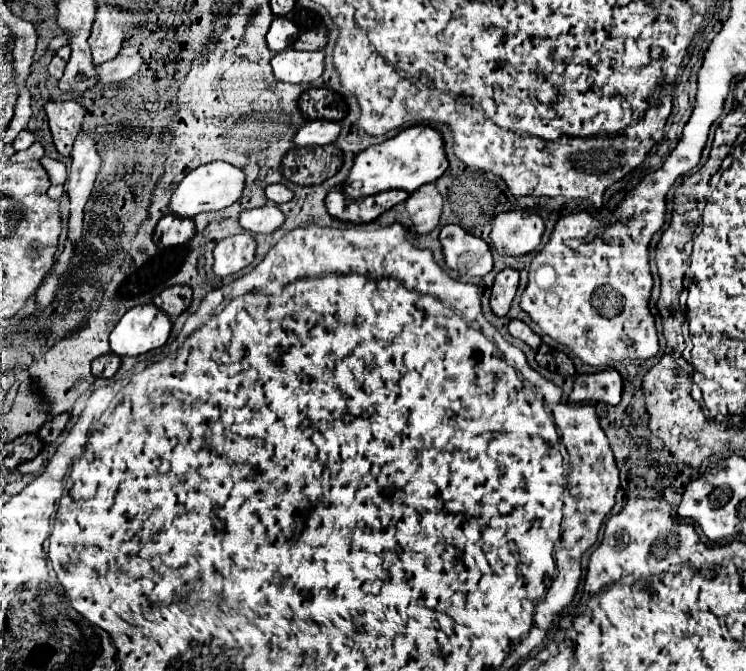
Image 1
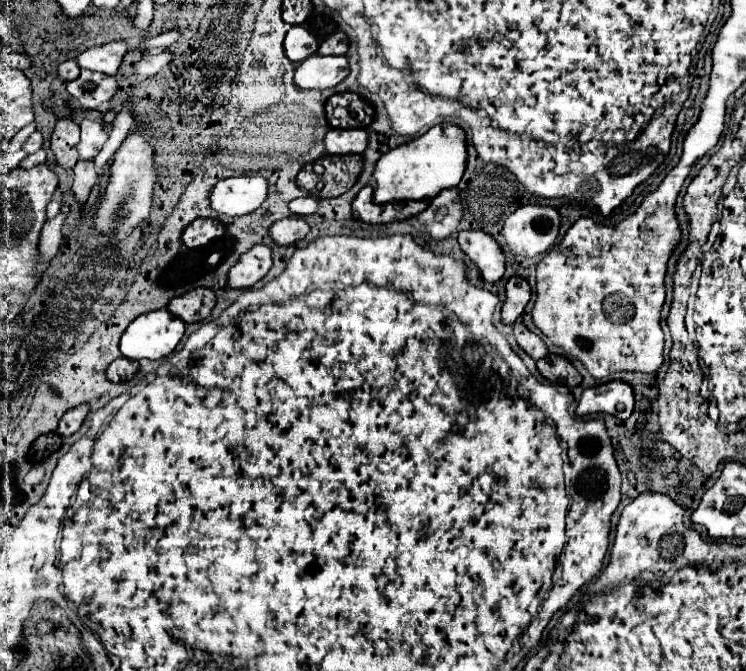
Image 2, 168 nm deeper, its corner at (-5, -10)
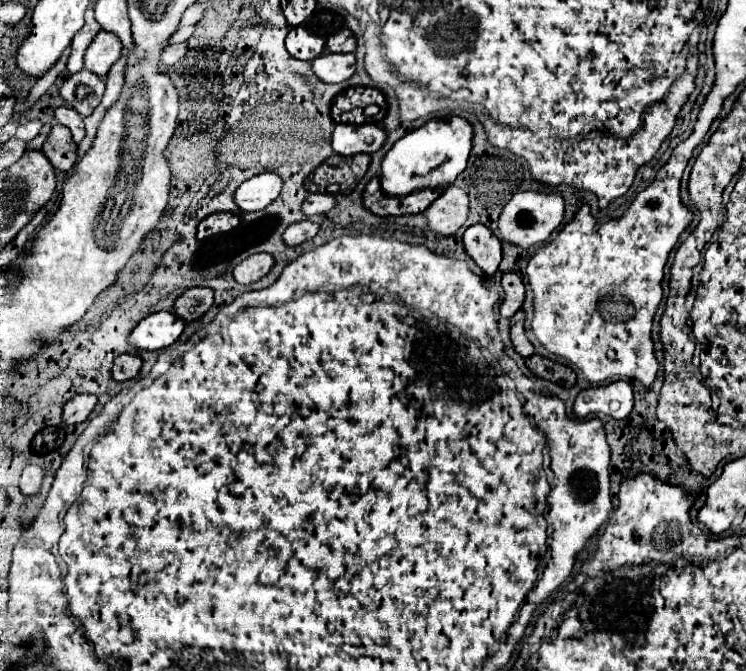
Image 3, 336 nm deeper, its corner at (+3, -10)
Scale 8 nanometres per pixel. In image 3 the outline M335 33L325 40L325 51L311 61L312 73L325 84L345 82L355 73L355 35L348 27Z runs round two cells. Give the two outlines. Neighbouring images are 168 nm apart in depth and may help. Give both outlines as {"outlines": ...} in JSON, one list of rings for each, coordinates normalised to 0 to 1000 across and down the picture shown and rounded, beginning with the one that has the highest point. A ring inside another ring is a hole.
{"outlines":[[[[461,40],[449,49],[440,60],[436,60],[436,76],[445,79],[475,79],[479,69],[475,49],[466,40]]],[[[433,76],[417,91],[418,109],[436,125],[457,124],[476,109],[476,80]]]]}

